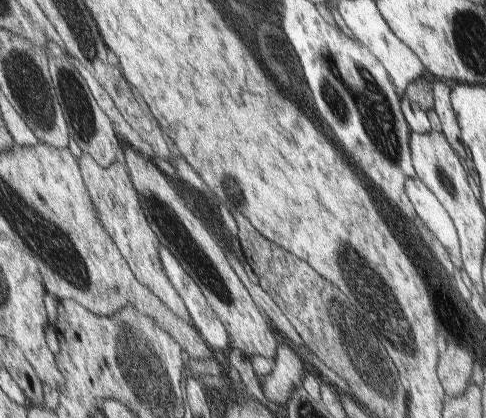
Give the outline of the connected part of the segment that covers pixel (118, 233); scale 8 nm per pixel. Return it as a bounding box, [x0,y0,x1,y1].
[81,153,193,326]

